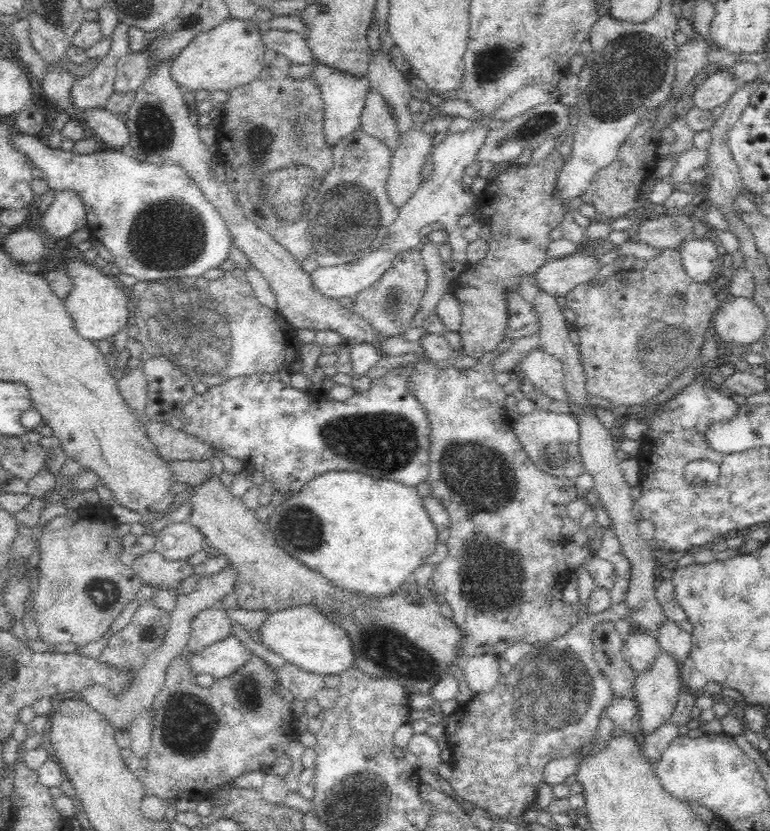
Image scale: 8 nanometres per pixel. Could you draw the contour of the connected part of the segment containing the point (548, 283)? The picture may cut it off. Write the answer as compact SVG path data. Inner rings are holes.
M576 252L574 256L562 260L552 260L536 272L538 290L550 294L558 302L564 302L572 290L588 284L600 272L600 268L602 266L596 256L588 256L586 252Z

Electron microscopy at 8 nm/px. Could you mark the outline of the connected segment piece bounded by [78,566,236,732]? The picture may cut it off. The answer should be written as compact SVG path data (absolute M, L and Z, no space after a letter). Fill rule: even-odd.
M228 566L224 572L220 574L214 574L214 576L206 576L198 586L196 592L192 594L182 594L182 598L178 600L178 606L172 610L172 624L168 628L168 640L162 648L158 648L150 658L148 658L148 664L144 666L144 670L134 678L134 682L130 686L124 686L122 690L116 690L112 692L106 684L102 682L90 682L86 688L82 688L78 692L78 698L82 698L86 704L90 704L98 714L100 714L100 720L104 720L114 732L124 732L132 726L132 722L142 714L142 712L148 712L152 708L152 700L156 696L156 692L160 690L162 686L162 680L164 680L164 668L166 668L166 662L178 654L178 650L186 644L188 636L190 636L190 624L192 620L206 608L214 608L214 602L216 600L224 600L224 596L228 592L234 590L234 578L236 578L236 572Z

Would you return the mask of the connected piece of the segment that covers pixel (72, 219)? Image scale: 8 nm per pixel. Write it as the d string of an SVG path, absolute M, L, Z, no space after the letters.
M66 190L54 194L50 206L42 210L38 232L44 238L60 240L60 238L70 238L70 234L74 234L80 228L86 228L84 224L86 218L80 198L74 192Z

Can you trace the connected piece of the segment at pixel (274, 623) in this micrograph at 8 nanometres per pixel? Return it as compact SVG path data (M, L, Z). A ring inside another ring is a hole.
M300 606L300 608L276 608L268 610L264 622L258 628L260 644L268 650L280 654L286 664L294 664L306 672L314 674L340 674L346 668L354 664L352 648L346 638L346 634L330 624L318 610L312 606Z

